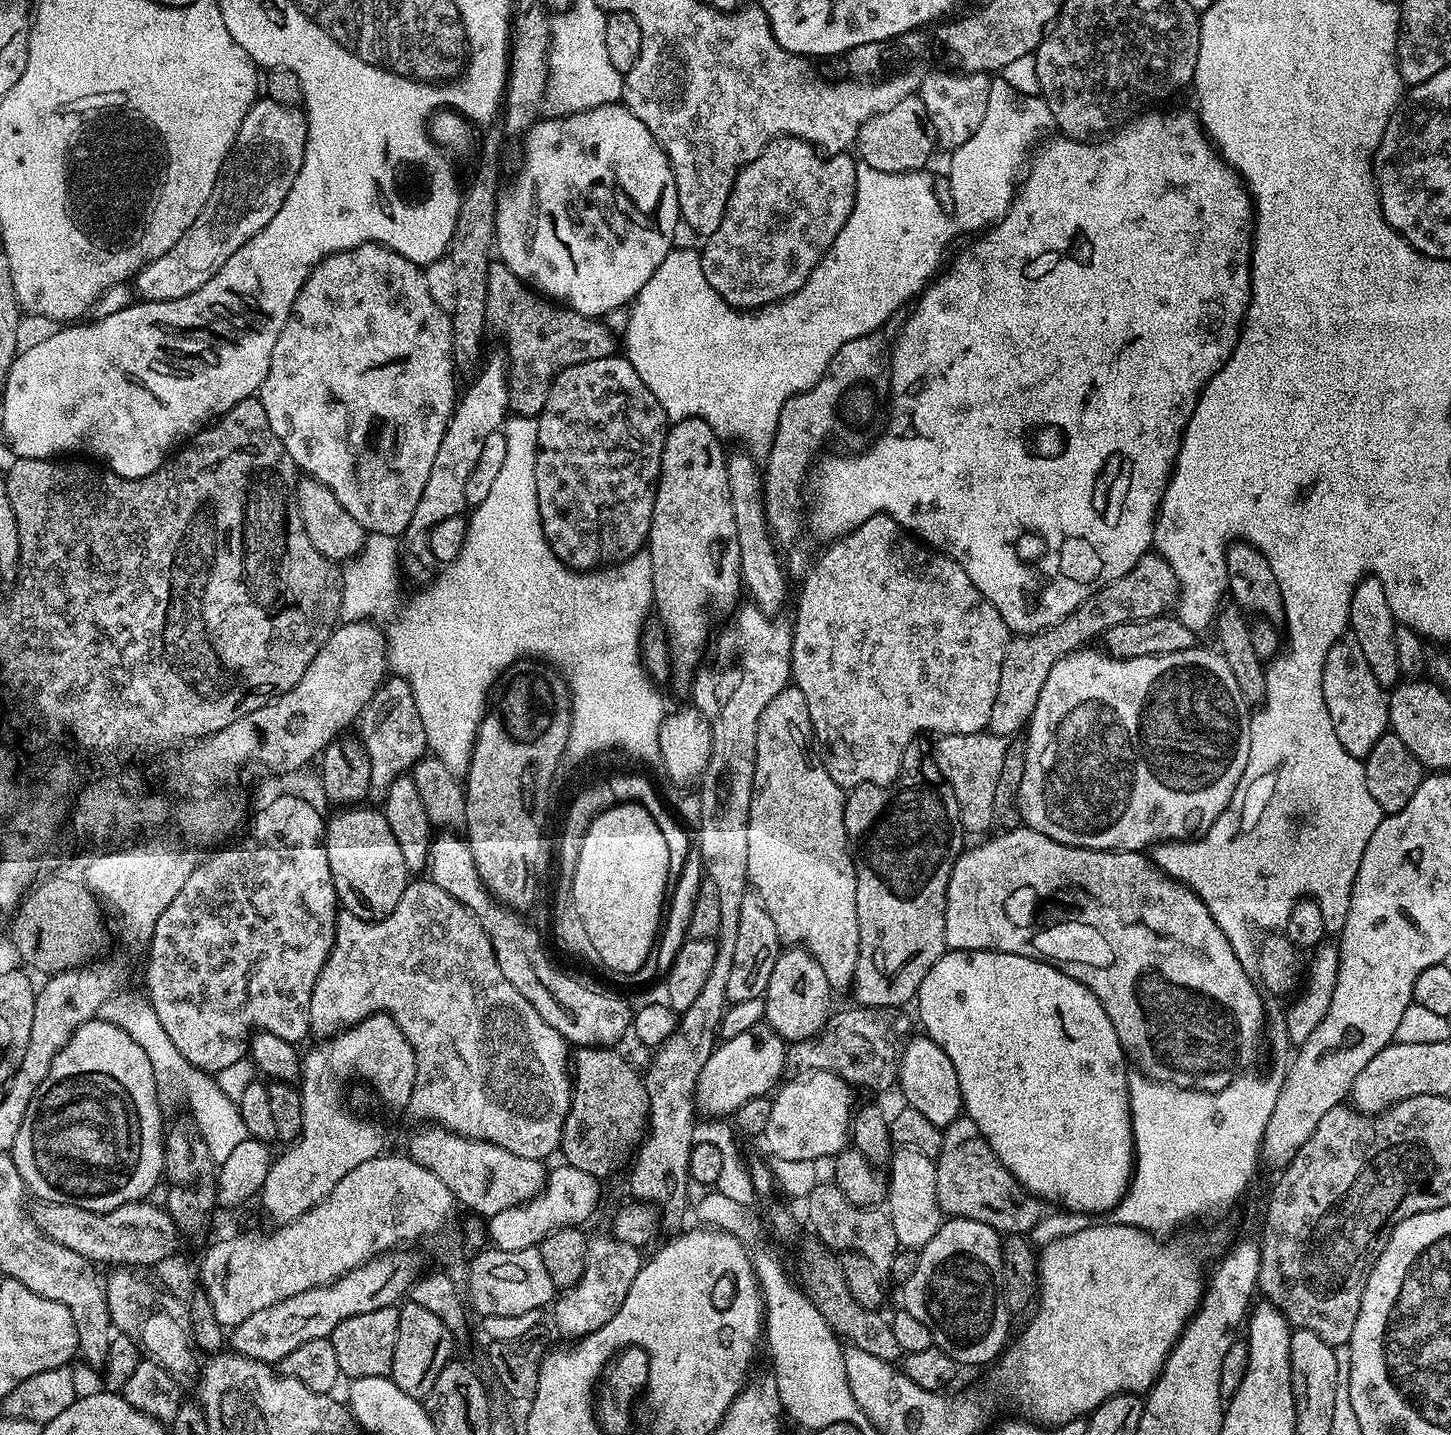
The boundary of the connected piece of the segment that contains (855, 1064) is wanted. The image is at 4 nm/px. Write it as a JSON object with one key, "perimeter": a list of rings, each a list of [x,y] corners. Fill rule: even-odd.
{"perimeter":[[[852,1006],[850,1010],[835,1011],[828,1017],[819,1036],[795,1041],[787,1047],[785,1071],[792,1078],[808,1075],[812,1072],[828,1072],[840,1076],[849,1084],[862,1086],[874,1092],[884,1092],[895,1087],[899,1079],[899,1053],[903,1042],[911,1035],[912,1022],[904,1008]]]}

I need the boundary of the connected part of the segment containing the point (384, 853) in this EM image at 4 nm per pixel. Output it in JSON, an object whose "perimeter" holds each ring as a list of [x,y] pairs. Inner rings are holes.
{"perimeter":[[[344,806],[327,817],[326,862],[330,862],[339,907],[363,920],[384,920],[398,906],[398,898],[410,883],[410,873],[383,811],[364,807],[368,806]]]}

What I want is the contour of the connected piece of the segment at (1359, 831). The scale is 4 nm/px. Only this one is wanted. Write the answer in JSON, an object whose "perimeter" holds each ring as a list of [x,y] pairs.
{"perimeter":[[[1272,676],[1272,692],[1264,692],[1262,703],[1251,713],[1248,721],[1250,726],[1250,758],[1246,758],[1246,770],[1242,770],[1242,778],[1238,782],[1238,786],[1234,790],[1234,794],[1230,798],[1230,802],[1226,806],[1226,810],[1222,810],[1222,814],[1211,824],[1203,834],[1197,835],[1195,838],[1187,840],[1174,840],[1155,845],[1154,851],[1151,853],[1150,859],[1165,876],[1170,876],[1174,880],[1185,884],[1187,888],[1198,894],[1198,898],[1202,898],[1202,902],[1206,906],[1206,910],[1210,910],[1210,914],[1214,918],[1214,922],[1218,922],[1218,926],[1222,930],[1222,934],[1226,934],[1226,938],[1231,942],[1234,954],[1238,958],[1238,962],[1242,962],[1242,966],[1249,970],[1255,969],[1258,964],[1258,936],[1256,940],[1256,928],[1268,928],[1264,930],[1280,930],[1285,927],[1287,920],[1290,918],[1291,911],[1298,900],[1311,898],[1315,900],[1324,914],[1324,927],[1329,933],[1339,933],[1341,926],[1346,922],[1346,910],[1350,910],[1350,890],[1354,886],[1354,874],[1358,874],[1358,862],[1362,862],[1362,854],[1366,854],[1366,842],[1370,842],[1370,834],[1374,834],[1374,830],[1378,830],[1382,813],[1378,802],[1374,802],[1374,798],[1370,798],[1370,790],[1366,790],[1366,778],[1364,777],[1364,765],[1361,757],[1352,756],[1342,746],[1342,742],[1338,742],[1338,734],[1334,734],[1334,722],[1330,722],[1330,714],[1324,705],[1324,697],[1314,694],[1312,689],[1312,676]]]}

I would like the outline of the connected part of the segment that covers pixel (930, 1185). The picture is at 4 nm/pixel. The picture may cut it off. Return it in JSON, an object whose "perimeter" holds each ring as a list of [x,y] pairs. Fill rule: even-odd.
{"perimeter":[[[897,1147],[892,1154],[892,1162],[887,1169],[888,1199],[886,1211],[894,1226],[900,1248],[919,1250],[934,1238],[942,1223],[942,1213],[938,1206],[938,1174],[935,1159],[913,1148]]]}

